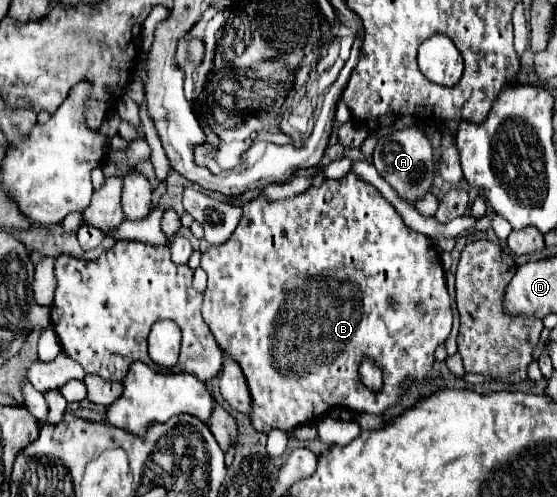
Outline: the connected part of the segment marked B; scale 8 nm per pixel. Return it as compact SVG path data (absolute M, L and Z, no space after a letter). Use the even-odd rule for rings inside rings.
M348 172L340 180L324 180L322 186L310 186L306 192L296 194L292 198L270 202L266 198L256 198L244 206L244 216L238 224L238 228L232 232L228 242L210 246L206 254L202 254L204 272L208 274L208 286L204 290L204 306L202 316L212 330L216 342L226 352L226 356L232 356L236 360L246 376L254 410L252 410L252 424L256 430L266 432L266 428L282 428L286 432L294 430L296 426L304 422L314 422L316 418L328 414L332 408L350 408L358 414L374 414L380 416L386 410L394 408L402 396L406 394L408 386L406 380L412 380L412 384L420 384L428 378L428 372L434 364L434 352L444 340L448 338L452 330L452 308L450 308L450 296L446 290L446 276L440 262L440 254L434 250L428 236L408 228L402 220L402 216L396 212L396 208L380 194L378 188L372 184L366 184L364 180L356 178L352 172ZM396 318L404 318L406 322L396 322ZM364 358L372 358L378 368L382 370L382 388L370 390L360 382L360 364Z

